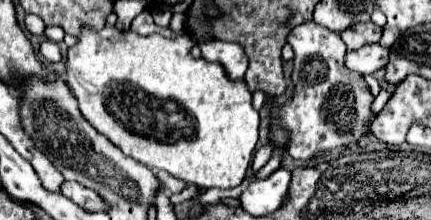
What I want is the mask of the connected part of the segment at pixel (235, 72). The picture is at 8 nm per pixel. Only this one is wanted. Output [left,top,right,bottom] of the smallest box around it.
[199,39,247,81]

